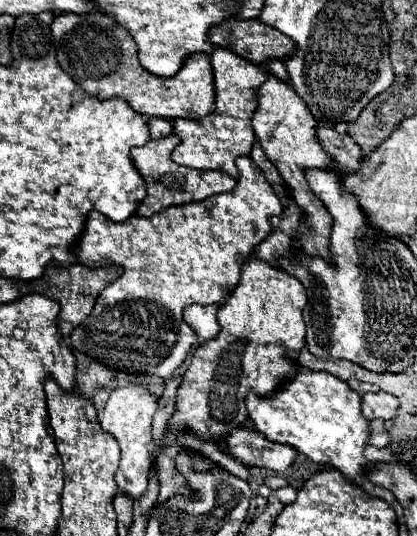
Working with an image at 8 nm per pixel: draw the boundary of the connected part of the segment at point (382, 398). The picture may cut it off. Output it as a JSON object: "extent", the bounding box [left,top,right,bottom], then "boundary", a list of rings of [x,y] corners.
{"extent":[361,391,399,421],"boundary":[[[385,391],[365,393],[365,395],[363,395],[363,401],[361,401],[363,415],[365,415],[369,421],[371,421],[371,419],[389,421],[389,419],[395,417],[397,407],[399,407],[397,397],[391,397],[391,395],[385,393]]]}

